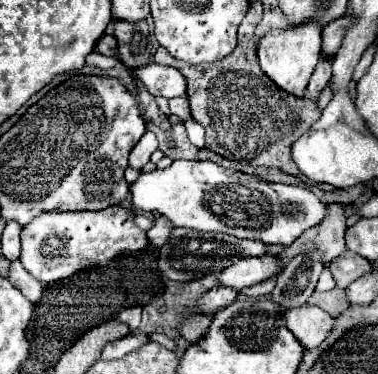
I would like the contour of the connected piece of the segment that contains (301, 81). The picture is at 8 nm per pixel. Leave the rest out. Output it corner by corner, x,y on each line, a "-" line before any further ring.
306,23
296,29
286,29
286,31
272,31
268,33
260,45
258,45
258,63
260,69
284,91
304,97
306,85
310,81
310,73
314,71
314,65
318,65
320,57
320,43
322,43
322,27
316,23

